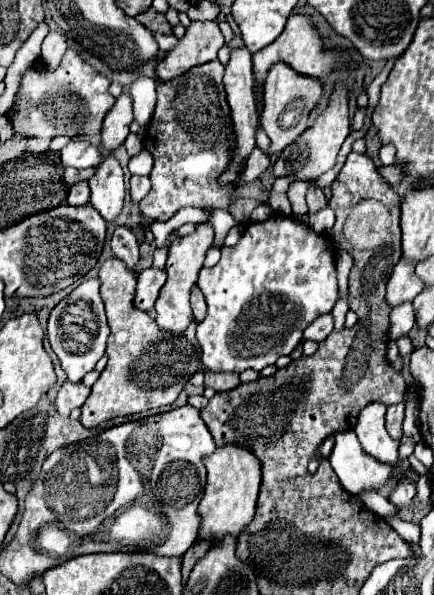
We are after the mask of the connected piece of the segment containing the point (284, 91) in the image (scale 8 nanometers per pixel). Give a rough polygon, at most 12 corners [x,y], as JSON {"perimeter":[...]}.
{"perimeter":[[277,61],[263,83],[269,157],[307,127],[319,79]]}

